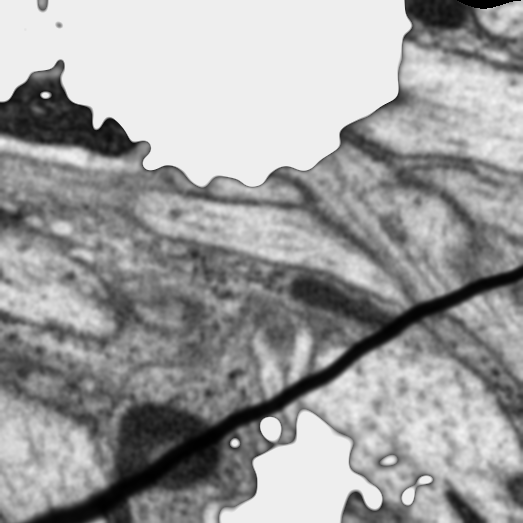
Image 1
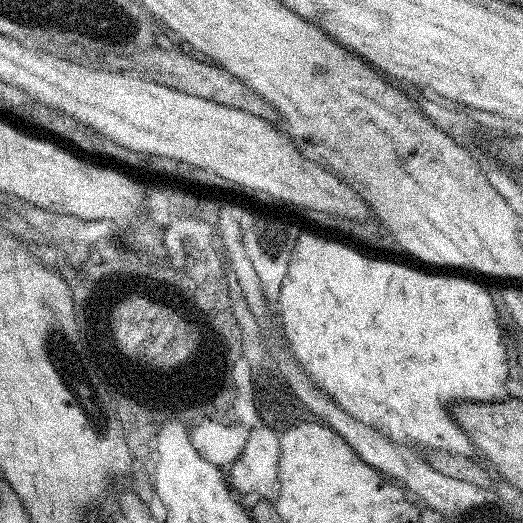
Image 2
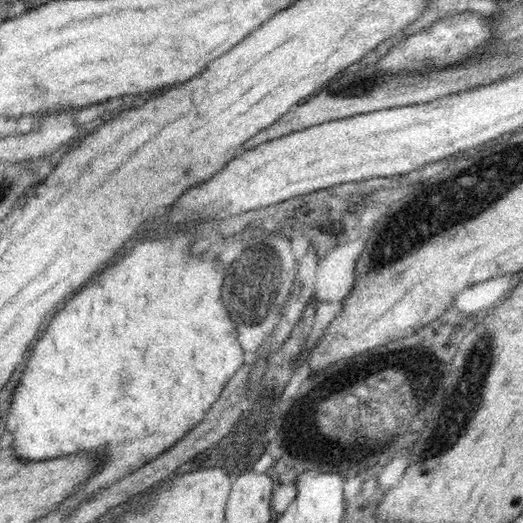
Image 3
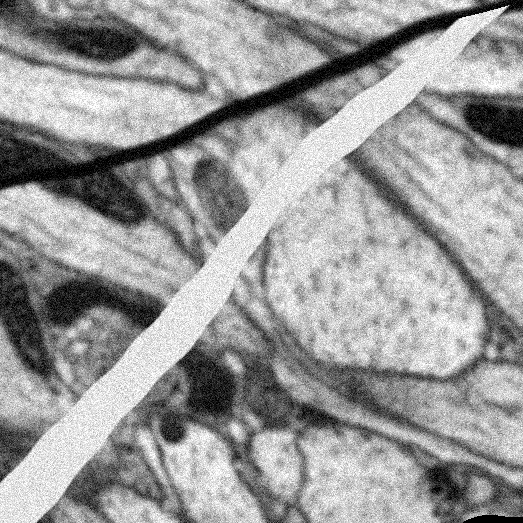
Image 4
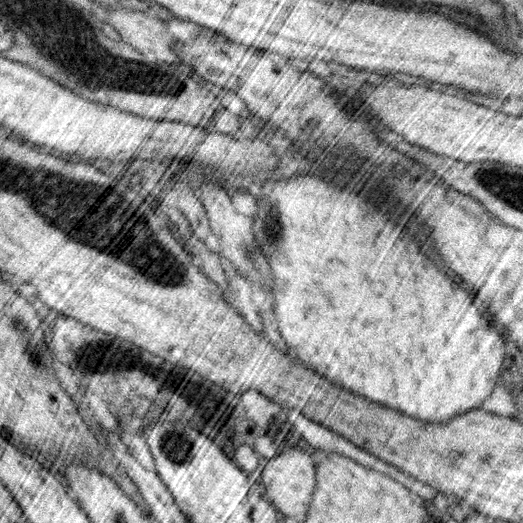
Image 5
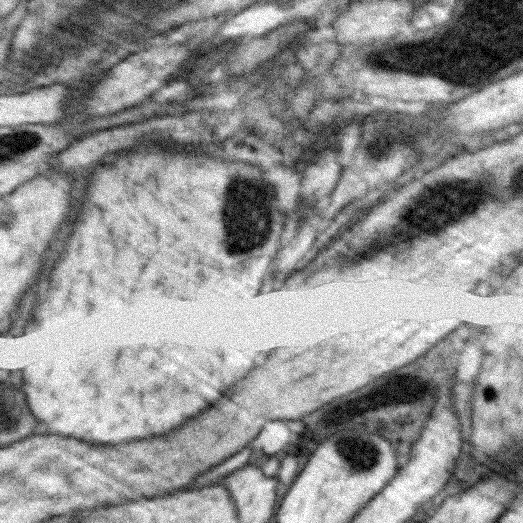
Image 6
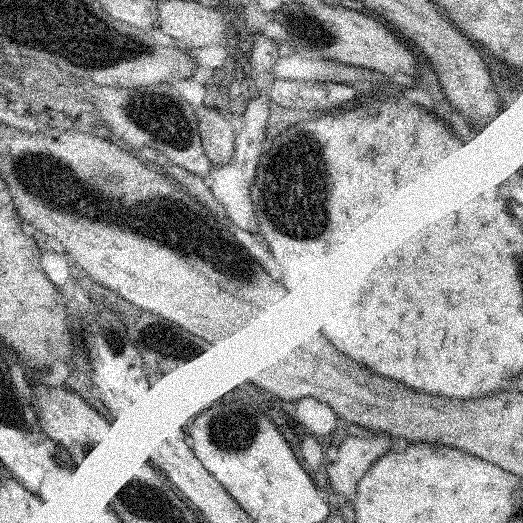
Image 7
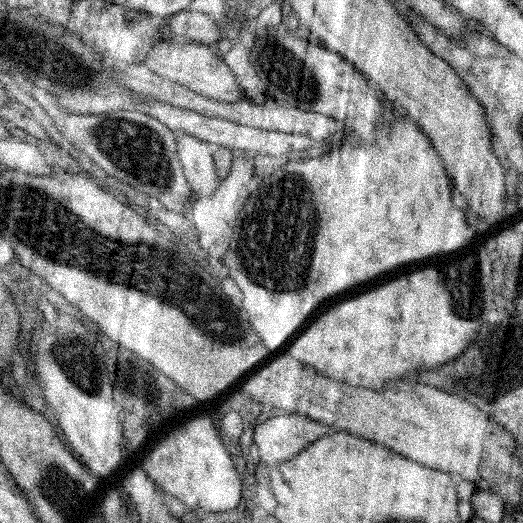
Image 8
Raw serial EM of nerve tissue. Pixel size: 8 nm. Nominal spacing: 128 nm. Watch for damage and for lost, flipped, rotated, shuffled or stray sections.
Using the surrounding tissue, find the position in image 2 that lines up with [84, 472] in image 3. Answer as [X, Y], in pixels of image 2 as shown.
[424, 409]

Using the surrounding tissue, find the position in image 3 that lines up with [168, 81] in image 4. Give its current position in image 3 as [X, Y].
[293, 131]

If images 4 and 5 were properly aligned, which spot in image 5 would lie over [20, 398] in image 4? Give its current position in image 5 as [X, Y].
[60, 451]

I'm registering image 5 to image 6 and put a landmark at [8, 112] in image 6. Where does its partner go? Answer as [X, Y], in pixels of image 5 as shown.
[515, 140]

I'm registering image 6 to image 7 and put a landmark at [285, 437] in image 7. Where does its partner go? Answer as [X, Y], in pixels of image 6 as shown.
[306, 447]

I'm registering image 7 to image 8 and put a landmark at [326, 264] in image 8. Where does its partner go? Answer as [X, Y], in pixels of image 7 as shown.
[342, 208]

